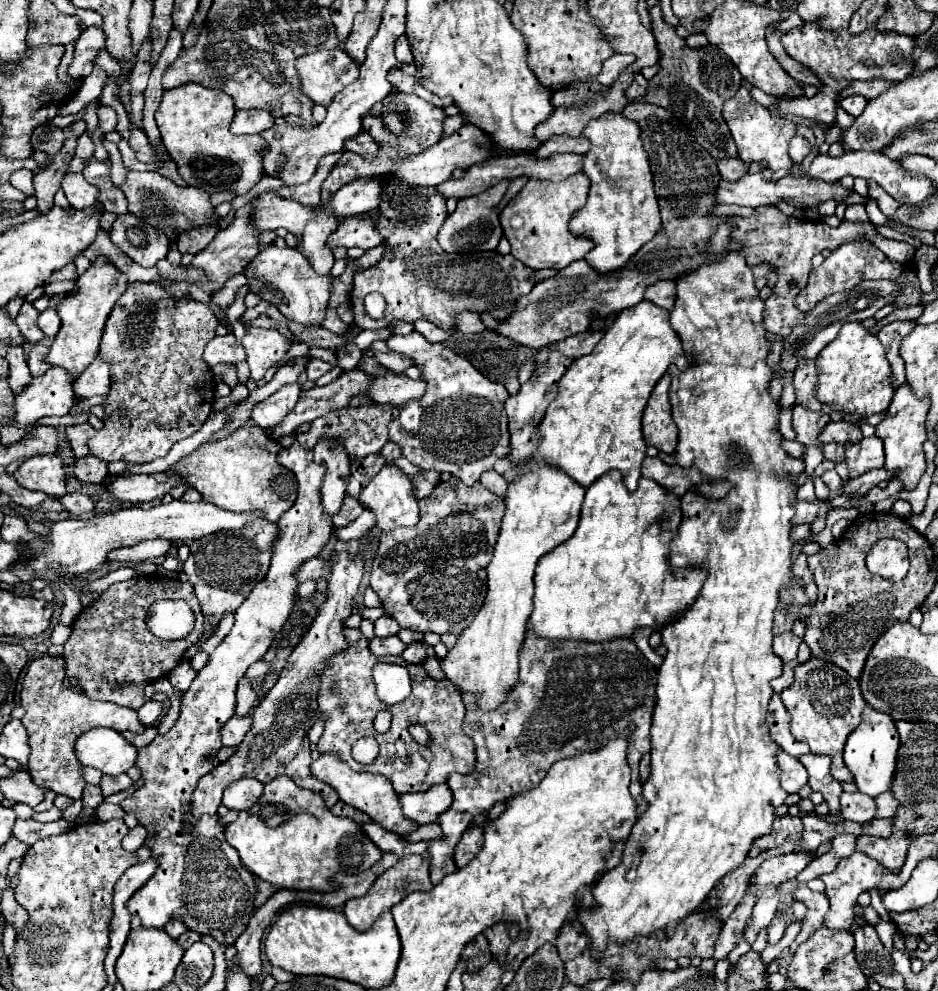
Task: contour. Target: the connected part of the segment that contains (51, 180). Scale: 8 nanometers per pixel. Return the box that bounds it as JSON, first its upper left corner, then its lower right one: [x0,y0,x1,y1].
[34,133,76,215]

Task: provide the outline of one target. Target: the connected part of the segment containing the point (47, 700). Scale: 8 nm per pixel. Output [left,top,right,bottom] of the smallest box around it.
[20,655,144,799]

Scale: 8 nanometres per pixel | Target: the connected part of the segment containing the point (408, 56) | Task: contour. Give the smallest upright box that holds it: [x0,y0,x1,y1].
[395,35,414,64]

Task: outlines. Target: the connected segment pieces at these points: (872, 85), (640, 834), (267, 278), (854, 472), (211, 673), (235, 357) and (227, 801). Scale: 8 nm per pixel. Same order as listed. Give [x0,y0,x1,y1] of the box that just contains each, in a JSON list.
[[838,79,894,101],[578,219,804,961],[244,245,332,325],[846,435,884,477],[120,439,334,947],[204,333,246,367],[222,779,262,811]]

